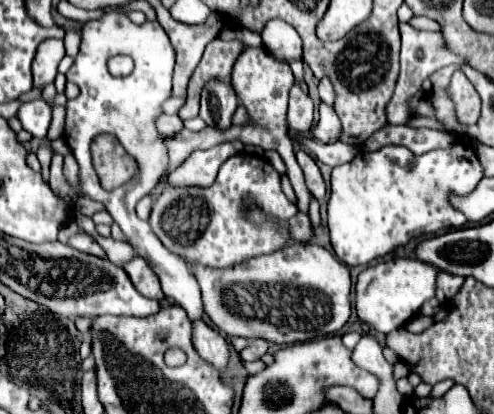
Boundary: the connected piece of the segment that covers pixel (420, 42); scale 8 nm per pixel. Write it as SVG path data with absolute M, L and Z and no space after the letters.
M402 23L402 53L400 53L400 73L396 83L396 89L394 89L394 97L388 101L386 105L386 117L388 117L388 123L390 125L404 125L412 113L408 113L408 99L418 93L422 81L432 75L434 71L438 71L440 67L444 65L450 65L450 63L458 63L458 65L464 65L464 59L450 53L446 47L444 47L444 39L440 33L434 33L434 31L418 31L414 27L410 27L408 23Z

